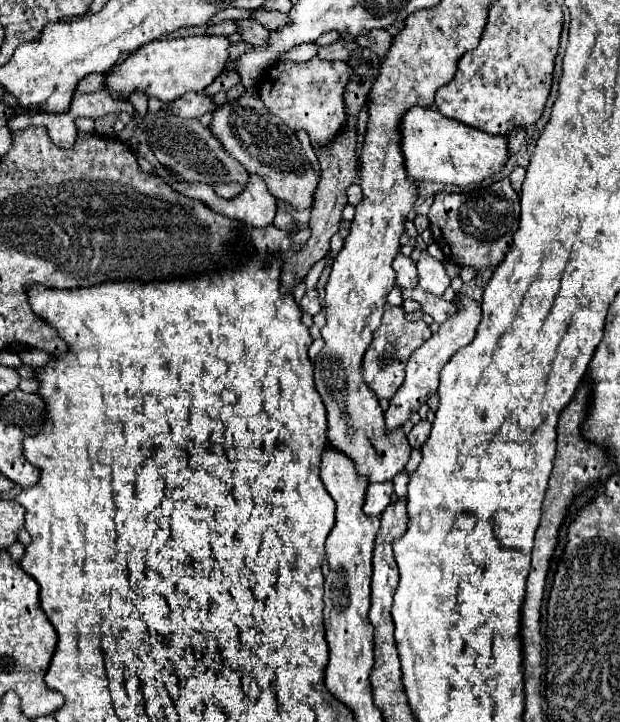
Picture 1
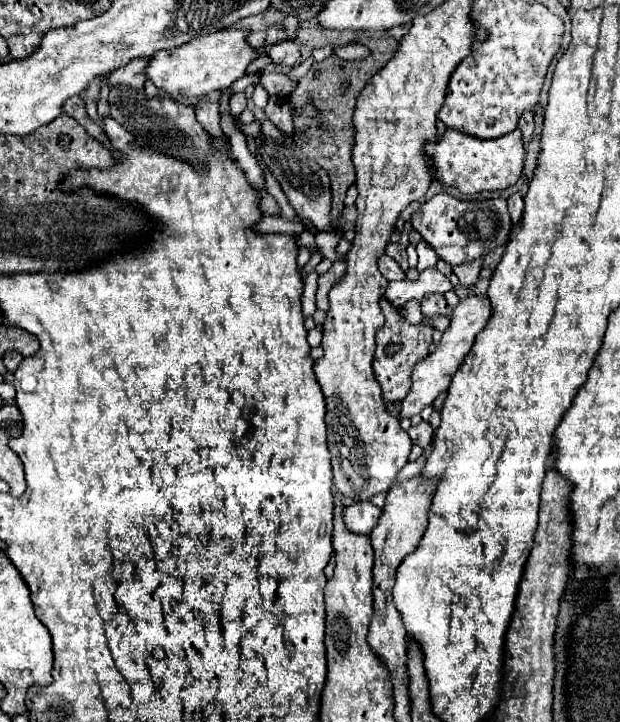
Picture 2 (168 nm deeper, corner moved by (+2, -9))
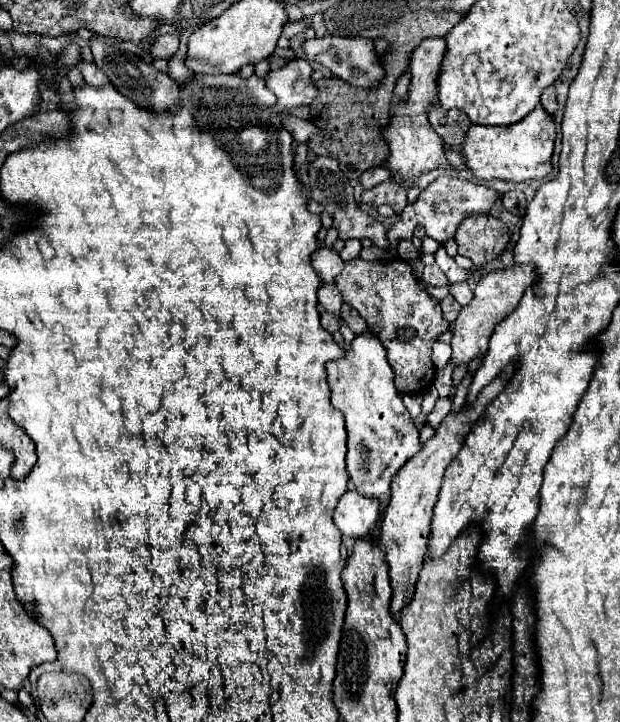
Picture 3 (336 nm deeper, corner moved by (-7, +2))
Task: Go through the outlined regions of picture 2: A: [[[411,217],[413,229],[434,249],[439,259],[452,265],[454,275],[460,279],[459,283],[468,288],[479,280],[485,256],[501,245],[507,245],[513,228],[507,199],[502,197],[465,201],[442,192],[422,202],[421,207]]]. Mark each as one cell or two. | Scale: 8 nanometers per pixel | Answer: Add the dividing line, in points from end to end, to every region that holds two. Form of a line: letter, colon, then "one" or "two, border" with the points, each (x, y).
A: two, border (483, 258), (478, 257), (470, 262), (452, 266)

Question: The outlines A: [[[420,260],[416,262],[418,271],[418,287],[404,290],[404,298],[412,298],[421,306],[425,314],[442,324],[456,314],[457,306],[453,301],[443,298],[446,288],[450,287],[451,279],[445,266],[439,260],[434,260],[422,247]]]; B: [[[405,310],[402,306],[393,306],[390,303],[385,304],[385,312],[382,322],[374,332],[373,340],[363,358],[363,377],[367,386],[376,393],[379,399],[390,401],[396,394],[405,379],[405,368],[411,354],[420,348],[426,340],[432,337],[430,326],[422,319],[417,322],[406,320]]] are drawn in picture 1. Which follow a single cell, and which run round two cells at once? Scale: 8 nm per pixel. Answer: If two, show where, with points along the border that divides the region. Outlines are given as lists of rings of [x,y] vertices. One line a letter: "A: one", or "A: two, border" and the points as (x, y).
A: two, border (418, 287), (435, 295), (442, 296)
B: one

